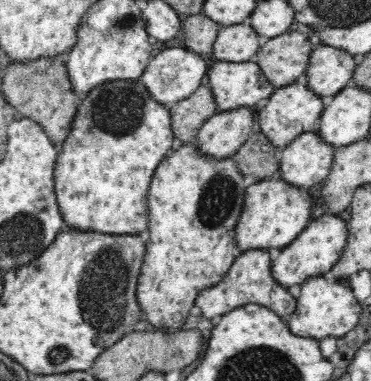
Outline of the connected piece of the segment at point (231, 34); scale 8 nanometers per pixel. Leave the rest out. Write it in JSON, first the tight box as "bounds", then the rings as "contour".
{"bounds":[212,16,262,61],"contour":[[[247,16],[239,23],[220,24],[212,52],[217,60],[245,61],[255,58],[262,42],[252,26],[251,17]]]}

